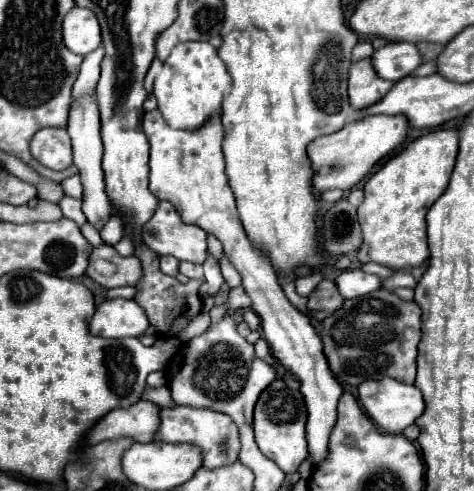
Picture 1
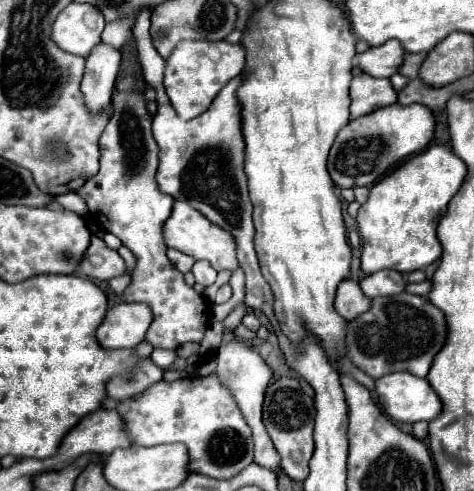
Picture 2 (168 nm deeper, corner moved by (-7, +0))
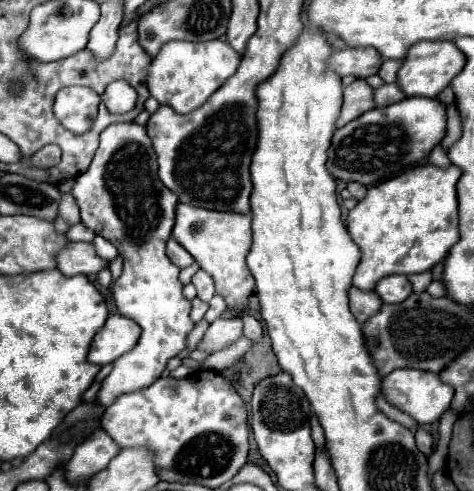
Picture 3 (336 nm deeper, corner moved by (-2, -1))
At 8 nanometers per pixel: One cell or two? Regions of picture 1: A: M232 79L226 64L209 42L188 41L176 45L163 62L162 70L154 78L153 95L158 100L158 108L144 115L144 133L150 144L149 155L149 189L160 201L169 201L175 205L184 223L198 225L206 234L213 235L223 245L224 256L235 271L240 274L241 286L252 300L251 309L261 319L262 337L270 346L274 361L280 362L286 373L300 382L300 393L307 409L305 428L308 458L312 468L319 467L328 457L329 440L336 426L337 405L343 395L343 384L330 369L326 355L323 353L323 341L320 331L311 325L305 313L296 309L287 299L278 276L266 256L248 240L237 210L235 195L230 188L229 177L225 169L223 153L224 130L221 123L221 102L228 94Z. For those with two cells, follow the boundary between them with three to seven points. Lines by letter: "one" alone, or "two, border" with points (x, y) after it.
A: two, border (157, 108), (172, 127), (186, 129), (196, 128), (213, 113), (220, 114)

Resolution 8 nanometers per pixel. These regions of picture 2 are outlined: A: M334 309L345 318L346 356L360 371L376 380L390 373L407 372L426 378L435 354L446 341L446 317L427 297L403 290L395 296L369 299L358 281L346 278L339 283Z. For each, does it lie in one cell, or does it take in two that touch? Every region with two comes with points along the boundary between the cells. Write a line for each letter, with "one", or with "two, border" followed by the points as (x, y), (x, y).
A: two, border (371, 300), (369, 307), (364, 312), (361, 312), (347, 322)

